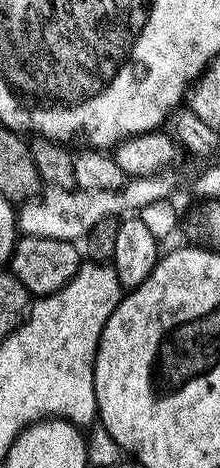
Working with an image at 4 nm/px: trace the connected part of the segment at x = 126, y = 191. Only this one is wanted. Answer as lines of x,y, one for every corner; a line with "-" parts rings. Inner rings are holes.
162,171
146,177
131,177
119,189
42,188
30,201
20,202
17,209
17,228
26,237
80,242
91,231
91,227
95,227
95,223
100,223
103,219
133,215
150,203
170,200
174,196
173,188
177,185
171,174
172,172

